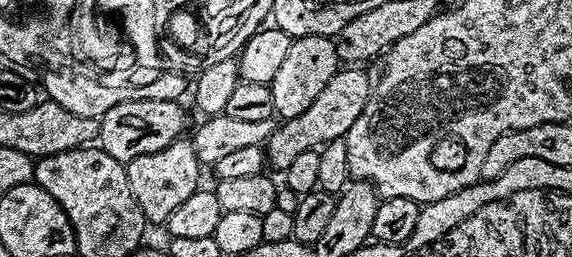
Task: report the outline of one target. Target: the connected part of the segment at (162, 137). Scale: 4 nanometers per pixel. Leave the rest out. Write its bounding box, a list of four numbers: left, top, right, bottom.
[97,101,186,165]

